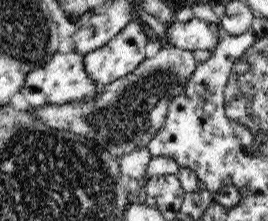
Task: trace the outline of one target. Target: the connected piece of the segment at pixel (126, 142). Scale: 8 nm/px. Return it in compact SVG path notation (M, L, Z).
M161 47L155 56L145 58L133 72L101 87L93 98L87 96L75 102L30 106L27 112L51 129L87 137L101 144L111 156L123 158L139 148L148 148L150 140L165 124L170 102L183 92L197 65L192 50Z

